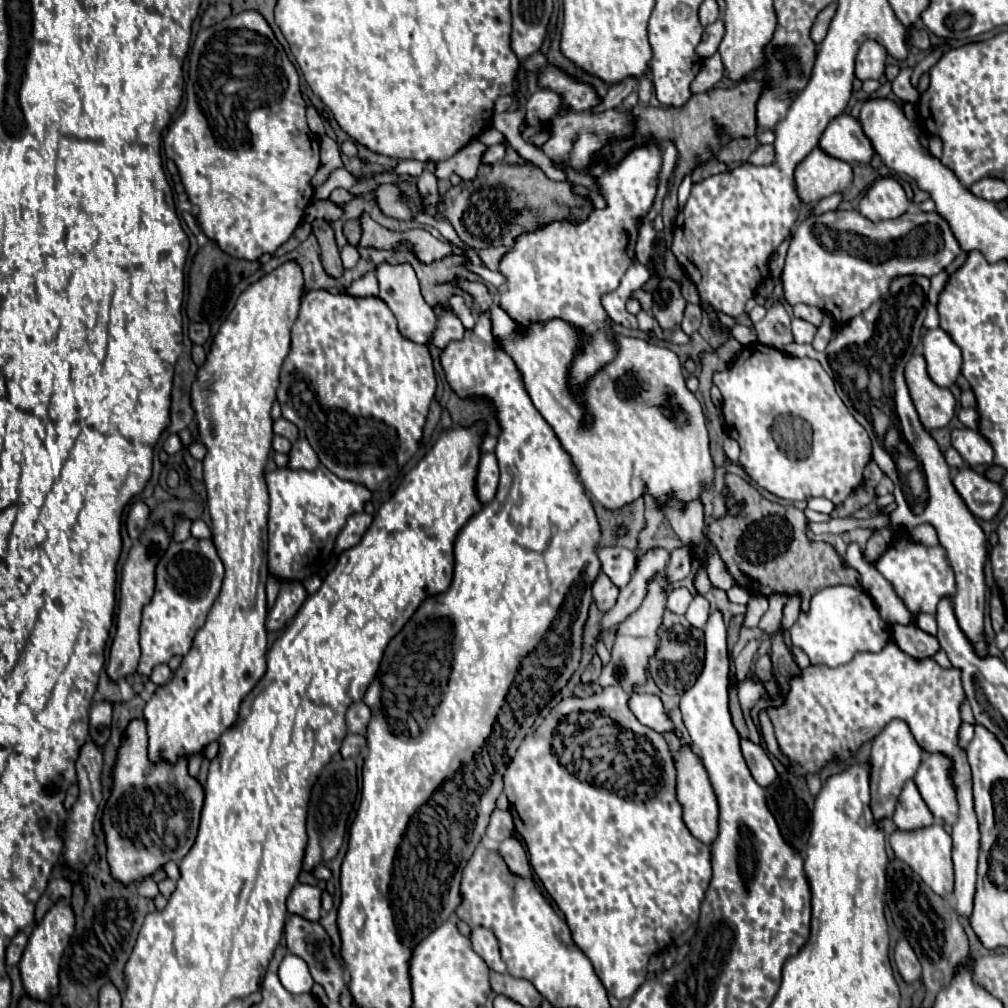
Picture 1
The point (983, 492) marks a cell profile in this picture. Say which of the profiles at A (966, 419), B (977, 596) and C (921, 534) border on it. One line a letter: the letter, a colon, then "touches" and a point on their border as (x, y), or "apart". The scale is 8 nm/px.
A: apart
B: touches (963, 500)
C: apart

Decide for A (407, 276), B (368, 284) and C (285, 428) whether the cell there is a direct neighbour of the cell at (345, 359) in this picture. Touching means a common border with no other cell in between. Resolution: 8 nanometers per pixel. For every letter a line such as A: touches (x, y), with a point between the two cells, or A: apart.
A: touches (397, 324)
B: touches (359, 296)
C: touches (292, 423)

